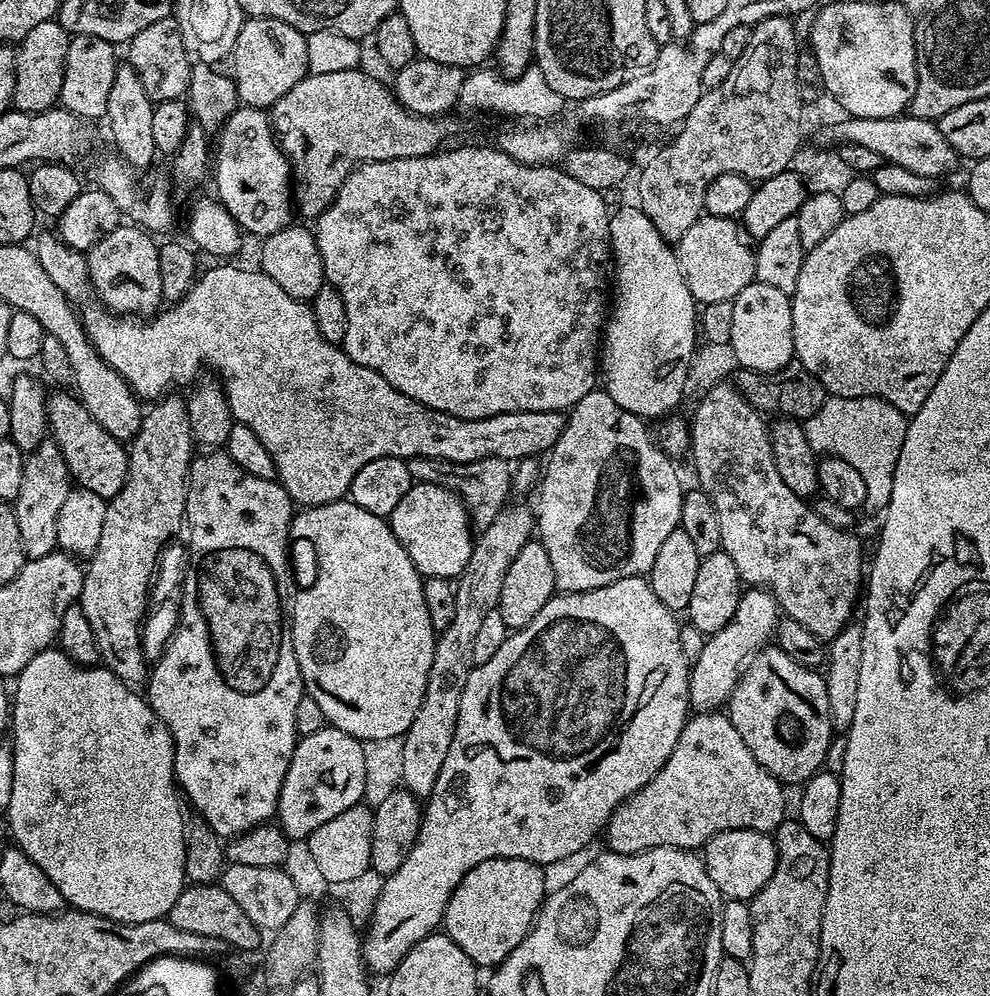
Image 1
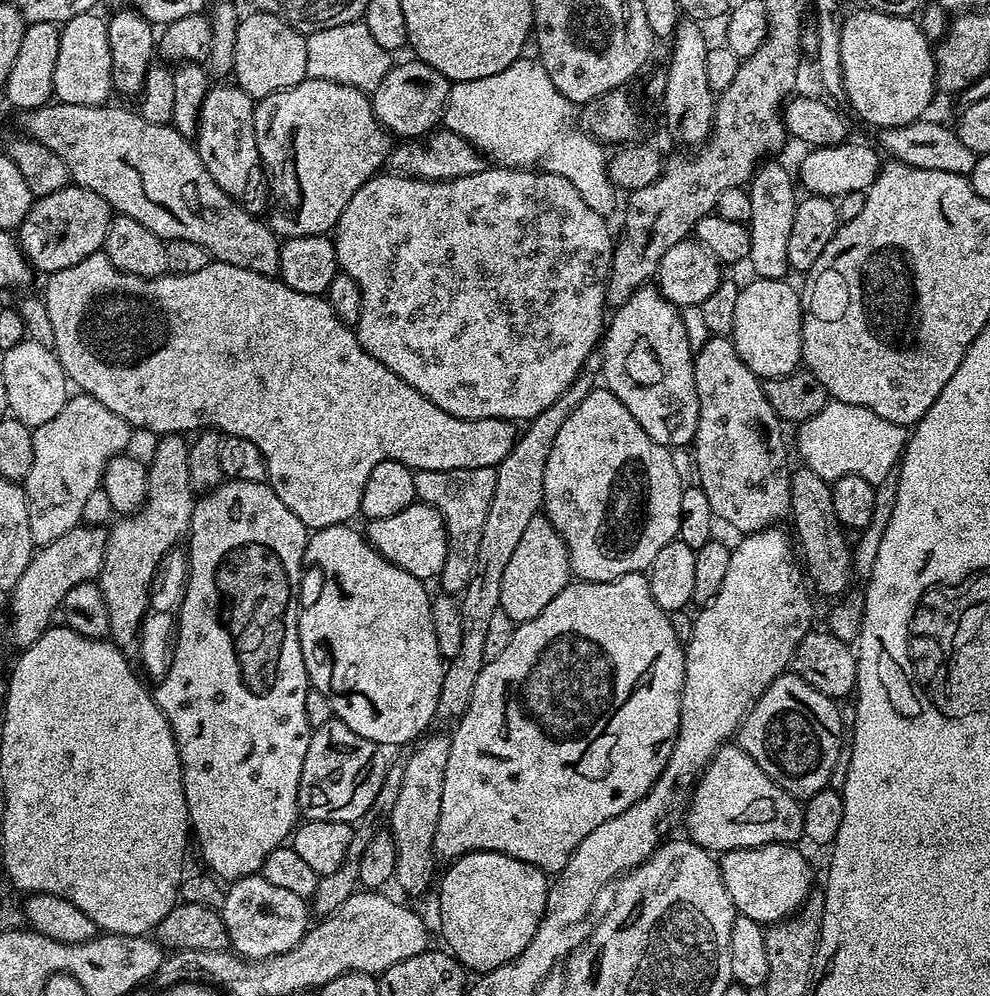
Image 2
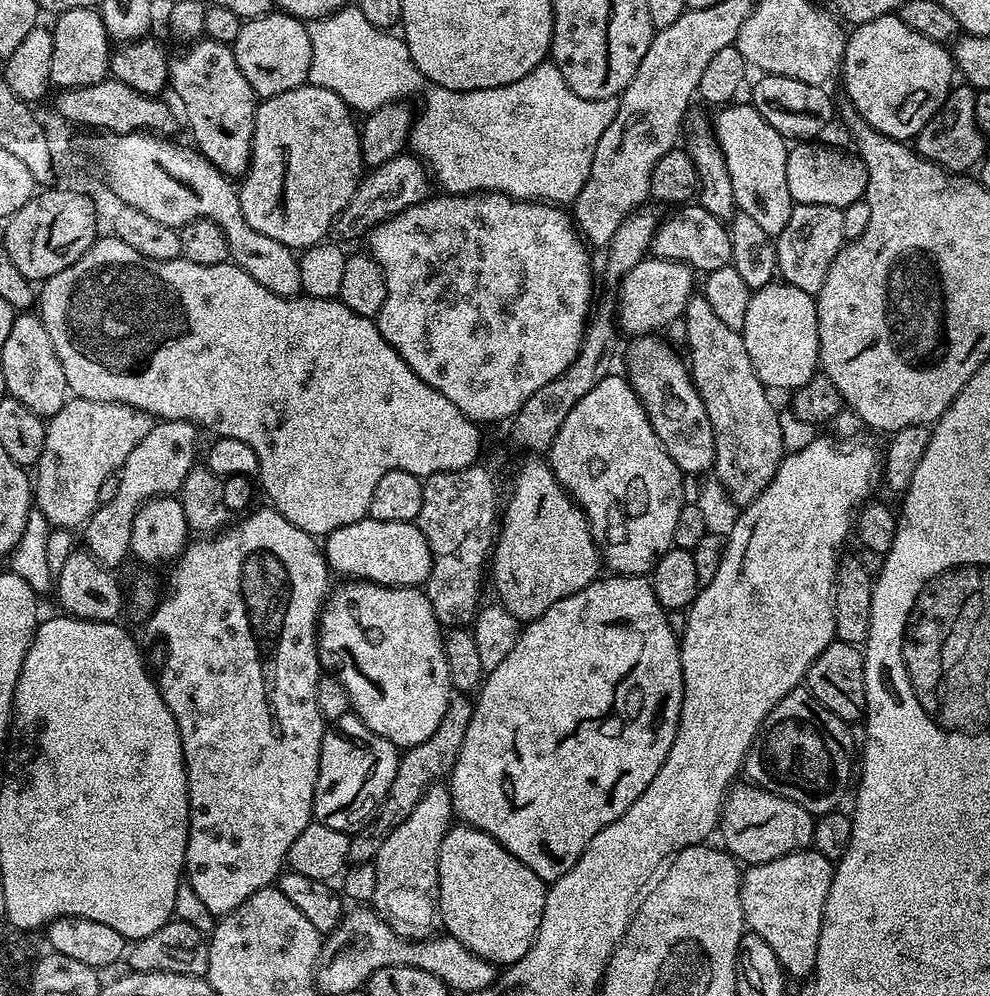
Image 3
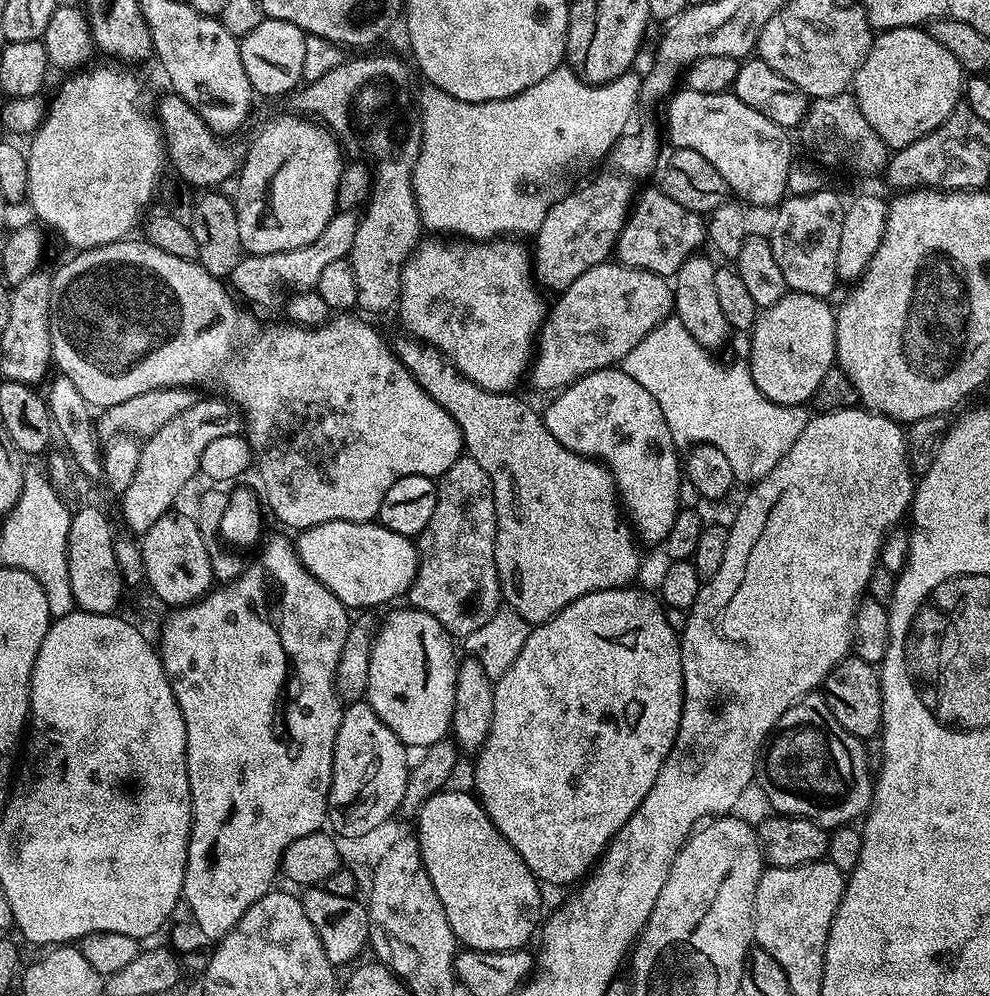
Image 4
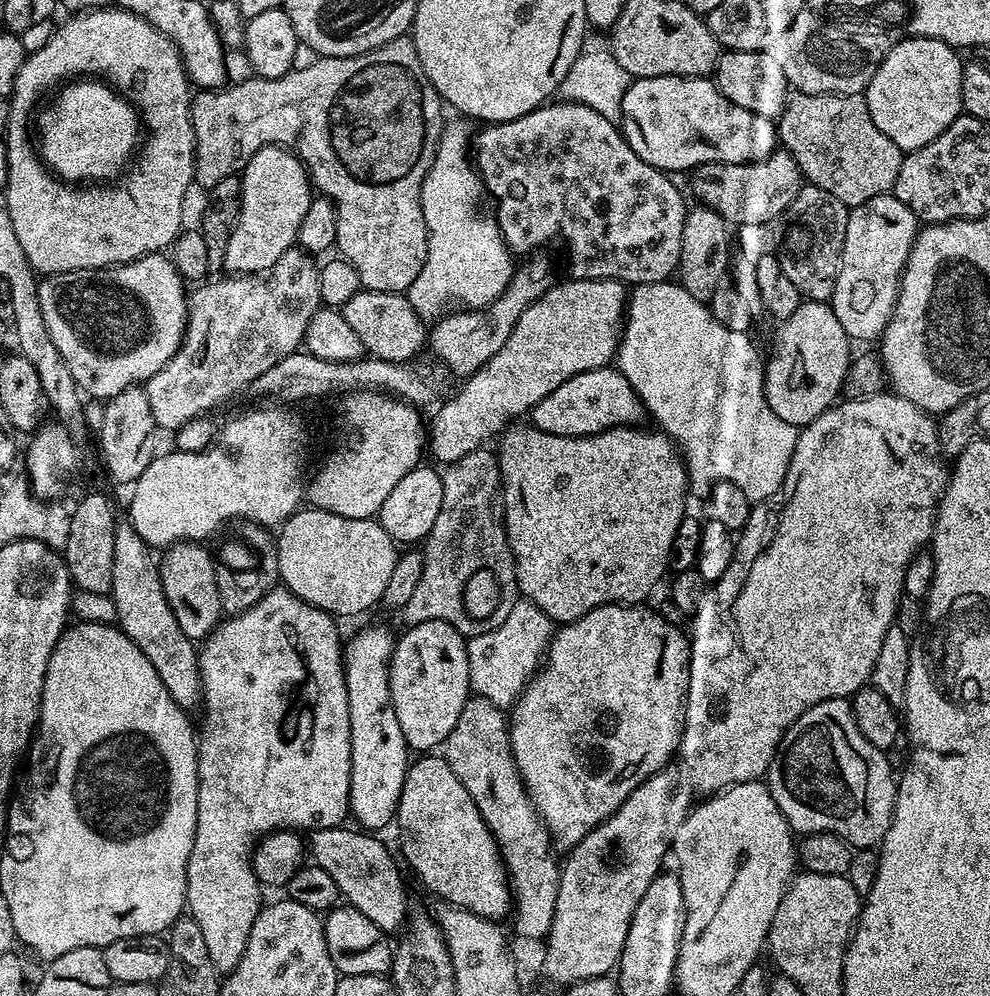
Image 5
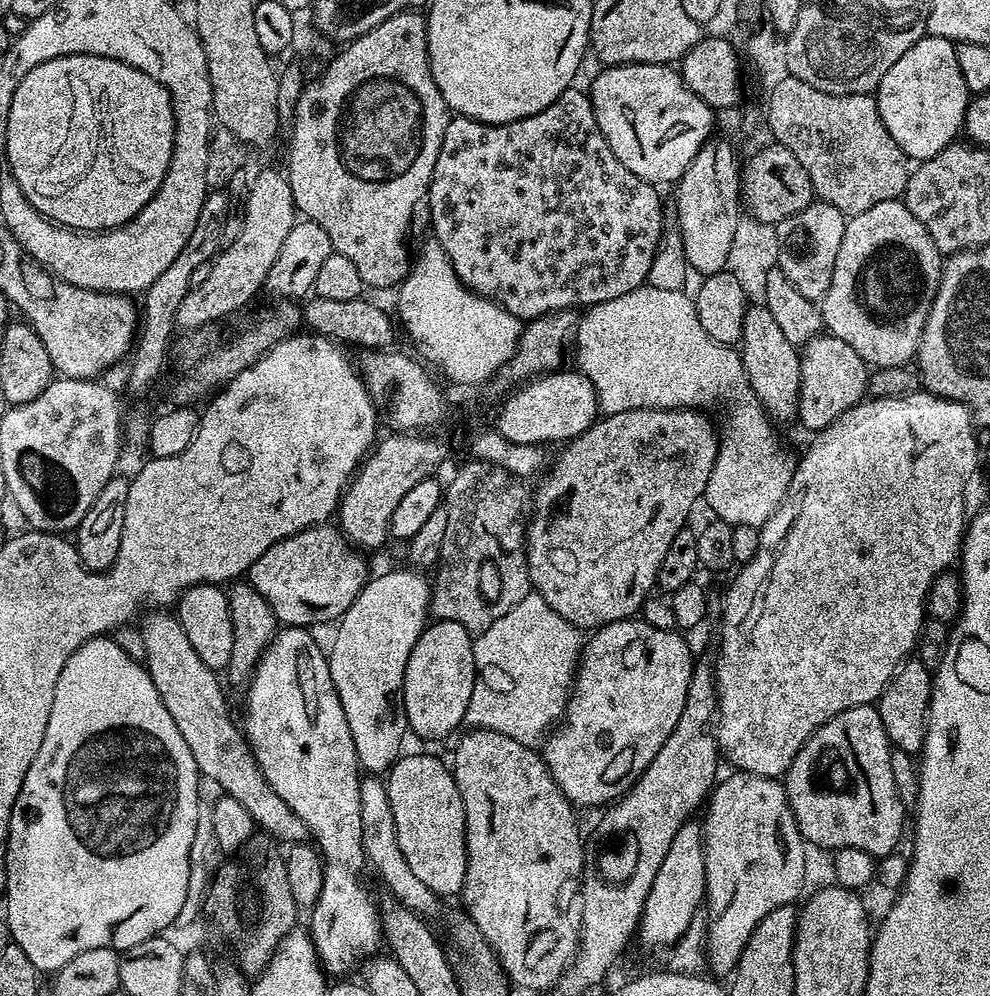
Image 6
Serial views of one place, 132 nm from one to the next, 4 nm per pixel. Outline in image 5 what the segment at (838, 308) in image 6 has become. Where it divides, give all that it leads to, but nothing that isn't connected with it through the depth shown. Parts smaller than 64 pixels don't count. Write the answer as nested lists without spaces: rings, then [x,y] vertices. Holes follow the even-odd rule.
[[[893,194],[870,198],[870,202],[862,202],[849,211],[840,273],[830,301],[849,341],[876,342],[883,336],[890,318],[896,312],[900,277],[904,275],[917,231],[917,216]]]

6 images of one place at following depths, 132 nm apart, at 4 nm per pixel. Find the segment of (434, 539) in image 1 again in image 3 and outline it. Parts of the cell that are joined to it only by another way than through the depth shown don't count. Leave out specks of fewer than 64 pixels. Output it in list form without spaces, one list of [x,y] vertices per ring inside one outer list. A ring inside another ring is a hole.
[[[365,518],[331,532],[323,541],[322,551],[333,573],[341,572],[341,577],[368,580],[371,584],[384,584],[387,588],[415,588],[423,585],[432,569],[430,546],[422,530],[412,522],[382,522]]]

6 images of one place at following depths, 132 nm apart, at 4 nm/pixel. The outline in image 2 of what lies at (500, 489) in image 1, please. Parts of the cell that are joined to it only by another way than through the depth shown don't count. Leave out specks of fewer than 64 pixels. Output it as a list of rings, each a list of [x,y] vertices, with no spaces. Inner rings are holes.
[[[467,468],[466,470],[422,470],[416,472],[414,490],[416,499],[421,504],[428,504],[442,514],[444,525],[448,531],[446,542],[446,562],[438,577],[443,591],[448,594],[462,594],[466,586],[470,586],[470,578],[474,575],[474,561],[478,558],[478,545],[482,538],[482,526],[486,526],[486,514],[490,510],[490,502],[494,498],[495,468]]]

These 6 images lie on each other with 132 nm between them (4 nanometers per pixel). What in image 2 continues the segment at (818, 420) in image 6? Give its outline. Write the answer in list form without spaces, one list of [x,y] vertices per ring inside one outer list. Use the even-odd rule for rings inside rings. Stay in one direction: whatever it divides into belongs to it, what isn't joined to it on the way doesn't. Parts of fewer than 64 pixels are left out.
[[[787,279],[752,281],[741,287],[738,303],[734,305],[732,345],[738,350],[742,362],[750,366],[754,375],[764,380],[788,376],[802,364],[802,322],[804,310],[802,296],[788,285]]]

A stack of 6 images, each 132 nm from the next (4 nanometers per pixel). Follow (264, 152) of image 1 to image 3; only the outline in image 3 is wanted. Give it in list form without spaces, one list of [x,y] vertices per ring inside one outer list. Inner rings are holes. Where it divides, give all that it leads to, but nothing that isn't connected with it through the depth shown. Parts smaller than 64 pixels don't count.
[[[200,38],[195,42],[189,43],[188,48],[180,57],[173,59],[168,65],[168,78],[170,81],[171,91],[176,91],[178,99],[184,103],[184,116],[188,119],[188,128],[192,131],[191,143],[194,145],[197,152],[204,155],[205,158],[216,167],[217,170],[224,173],[229,178],[240,178],[248,171],[248,164],[252,161],[252,135],[254,134],[254,118],[256,117],[256,106],[258,103],[258,97],[255,90],[250,86],[250,82],[246,82],[246,74],[242,74],[242,70],[238,68],[238,62],[236,61],[236,55],[232,53],[231,47],[224,44],[220,40],[214,40],[211,38]]]

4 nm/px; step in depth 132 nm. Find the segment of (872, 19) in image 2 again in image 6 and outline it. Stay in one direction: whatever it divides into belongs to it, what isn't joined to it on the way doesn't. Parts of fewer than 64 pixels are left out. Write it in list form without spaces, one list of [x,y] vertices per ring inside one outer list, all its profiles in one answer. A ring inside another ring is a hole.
[[[925,34],[886,74],[875,90],[878,114],[890,130],[890,138],[898,142],[912,162],[934,158],[961,135],[970,94],[958,70],[956,44],[946,38]]]

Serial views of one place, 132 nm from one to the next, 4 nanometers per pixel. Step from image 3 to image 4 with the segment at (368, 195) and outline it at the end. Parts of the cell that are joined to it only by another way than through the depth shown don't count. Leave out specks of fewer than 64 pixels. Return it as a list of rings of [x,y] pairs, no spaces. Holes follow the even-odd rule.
[[[337,211],[326,226],[326,230],[322,230],[322,234],[318,234],[318,238],[314,238],[314,242],[310,242],[310,246],[265,256],[245,255],[232,271],[231,291],[241,301],[249,300],[252,304],[261,304],[262,307],[268,308],[275,302],[276,292],[282,291],[283,288],[288,288],[287,290],[315,289],[318,277],[322,275],[322,269],[330,262],[345,259],[351,253],[357,219],[355,211]]]

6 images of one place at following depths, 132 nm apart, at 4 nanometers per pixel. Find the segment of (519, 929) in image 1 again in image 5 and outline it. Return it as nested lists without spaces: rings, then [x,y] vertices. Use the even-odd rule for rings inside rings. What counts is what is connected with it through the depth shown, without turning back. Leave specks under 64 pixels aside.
[[[424,754],[413,759],[404,776],[404,785],[400,801],[396,807],[394,828],[398,833],[398,852],[403,863],[416,871],[416,876],[443,903],[453,904],[456,908],[464,908],[478,916],[493,922],[500,922],[513,911],[512,890],[508,872],[504,868],[504,860],[496,846],[496,839],[490,834],[482,814],[478,814],[478,806],[474,806],[474,798],[470,798],[466,786],[458,782],[458,774],[450,770],[448,761],[440,754]]]

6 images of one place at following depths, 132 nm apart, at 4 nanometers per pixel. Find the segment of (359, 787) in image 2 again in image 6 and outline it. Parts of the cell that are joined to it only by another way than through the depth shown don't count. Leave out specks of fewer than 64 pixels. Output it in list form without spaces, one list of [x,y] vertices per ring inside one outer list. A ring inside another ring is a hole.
[[[407,570],[408,572],[384,572],[381,576],[373,575],[365,584],[364,589],[358,594],[358,598],[354,598],[354,602],[350,606],[350,610],[346,610],[344,615],[340,617],[335,625],[336,637],[332,640],[332,649],[327,649],[328,665],[330,666],[330,678],[334,682],[334,686],[338,690],[338,698],[342,702],[342,710],[346,714],[346,722],[350,726],[350,734],[354,738],[354,750],[356,757],[360,759],[361,769],[368,774],[384,774],[388,769],[400,759],[404,744],[404,732],[409,731],[408,719],[404,713],[404,675],[406,674],[406,662],[410,662],[410,650],[414,650],[414,642],[418,642],[418,638],[424,632],[426,625],[430,620],[430,605],[432,603],[432,585],[429,577],[420,570]]]

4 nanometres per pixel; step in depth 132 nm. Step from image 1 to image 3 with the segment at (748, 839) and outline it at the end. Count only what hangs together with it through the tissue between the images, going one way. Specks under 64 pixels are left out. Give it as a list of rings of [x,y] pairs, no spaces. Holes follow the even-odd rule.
[[[805,850],[774,858],[774,862],[753,864],[743,869],[740,878],[740,901],[744,923],[774,950],[774,958],[789,977],[811,977],[816,971],[818,934],[826,894],[832,885],[833,861],[815,850]]]

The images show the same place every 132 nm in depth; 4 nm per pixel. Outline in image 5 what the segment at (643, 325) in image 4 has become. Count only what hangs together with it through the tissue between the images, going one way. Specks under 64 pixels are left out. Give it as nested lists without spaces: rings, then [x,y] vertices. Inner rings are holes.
[[[565,280],[565,284],[557,283],[546,290],[542,298],[533,302],[522,314],[522,318],[518,318],[518,326],[510,330],[506,346],[502,346],[502,350],[498,350],[498,354],[487,360],[473,376],[467,377],[456,396],[450,397],[448,401],[445,399],[435,409],[436,417],[432,424],[430,420],[426,448],[430,456],[432,452],[437,465],[453,464],[466,454],[485,447],[489,443],[487,440],[495,441],[509,425],[519,421],[516,420],[519,416],[527,417],[532,408],[538,406],[546,394],[554,394],[562,382],[595,368],[609,367],[615,361],[616,349],[620,347],[626,323],[629,289],[618,280]]]

